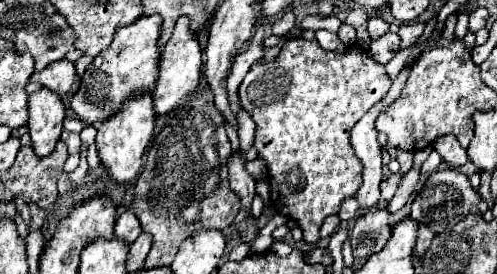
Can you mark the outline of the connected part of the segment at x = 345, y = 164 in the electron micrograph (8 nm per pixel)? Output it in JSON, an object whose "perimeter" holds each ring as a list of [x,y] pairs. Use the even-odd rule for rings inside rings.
{"perimeter":[[[288,39],[282,53],[274,61],[260,61],[250,67],[240,85],[240,103],[256,123],[254,147],[260,149],[262,159],[268,165],[270,203],[276,213],[294,219],[302,231],[304,241],[314,245],[320,241],[320,227],[328,215],[340,211],[340,203],[356,193],[360,187],[360,159],[350,145],[350,131],[356,121],[388,91],[392,81],[388,75],[380,75],[380,63],[372,61],[366,51],[352,45],[348,53],[336,55],[324,51],[318,41]]]}

